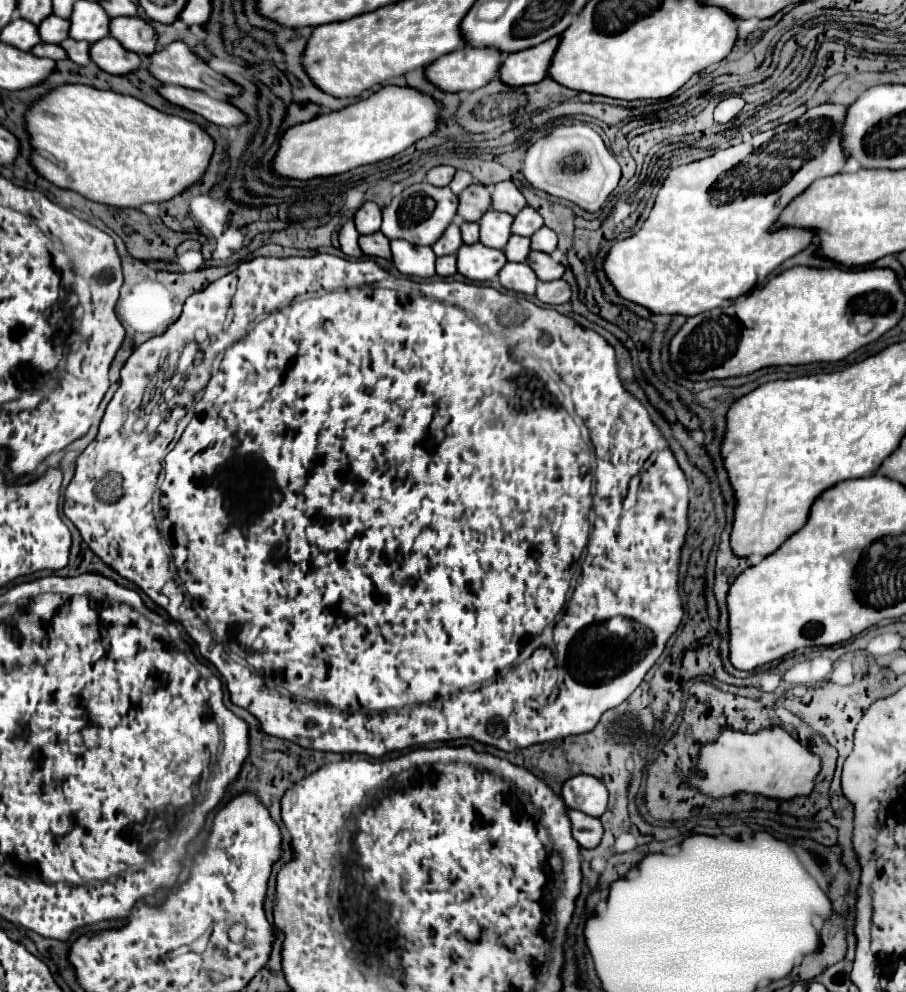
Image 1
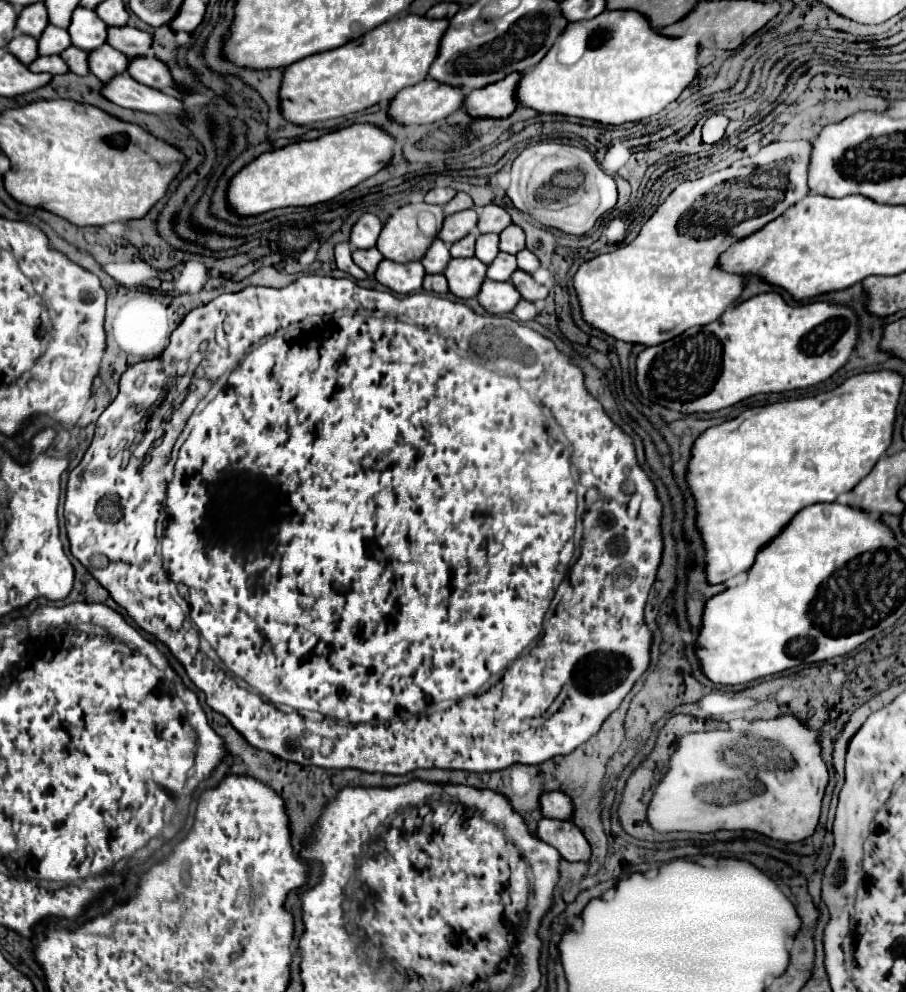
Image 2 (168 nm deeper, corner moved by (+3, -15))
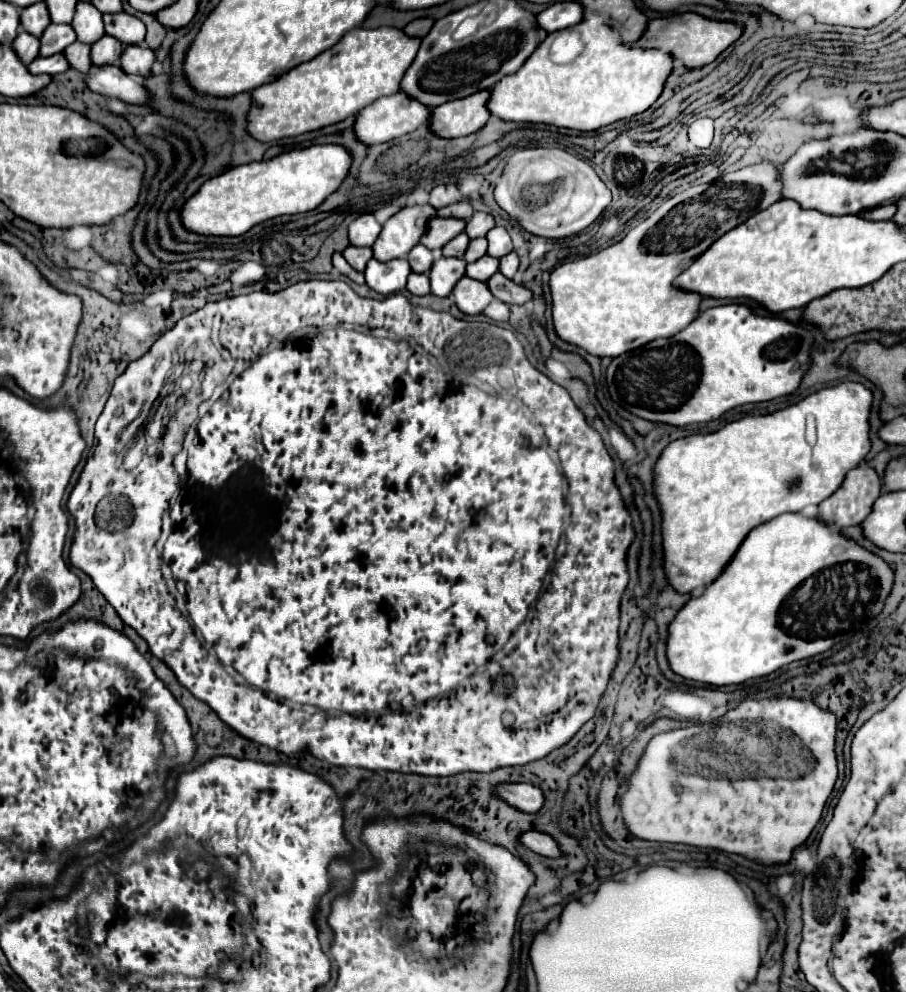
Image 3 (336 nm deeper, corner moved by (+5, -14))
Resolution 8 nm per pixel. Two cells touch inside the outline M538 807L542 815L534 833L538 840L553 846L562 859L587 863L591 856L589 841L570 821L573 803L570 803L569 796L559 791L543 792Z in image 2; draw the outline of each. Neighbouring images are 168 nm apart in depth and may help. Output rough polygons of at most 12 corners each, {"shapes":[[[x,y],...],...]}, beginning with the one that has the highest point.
{"shapes":[[[559,791],[543,792],[538,800],[547,819],[570,820],[573,803]],[[542,817],[538,840],[562,859],[587,863],[589,841],[570,820]]]}

